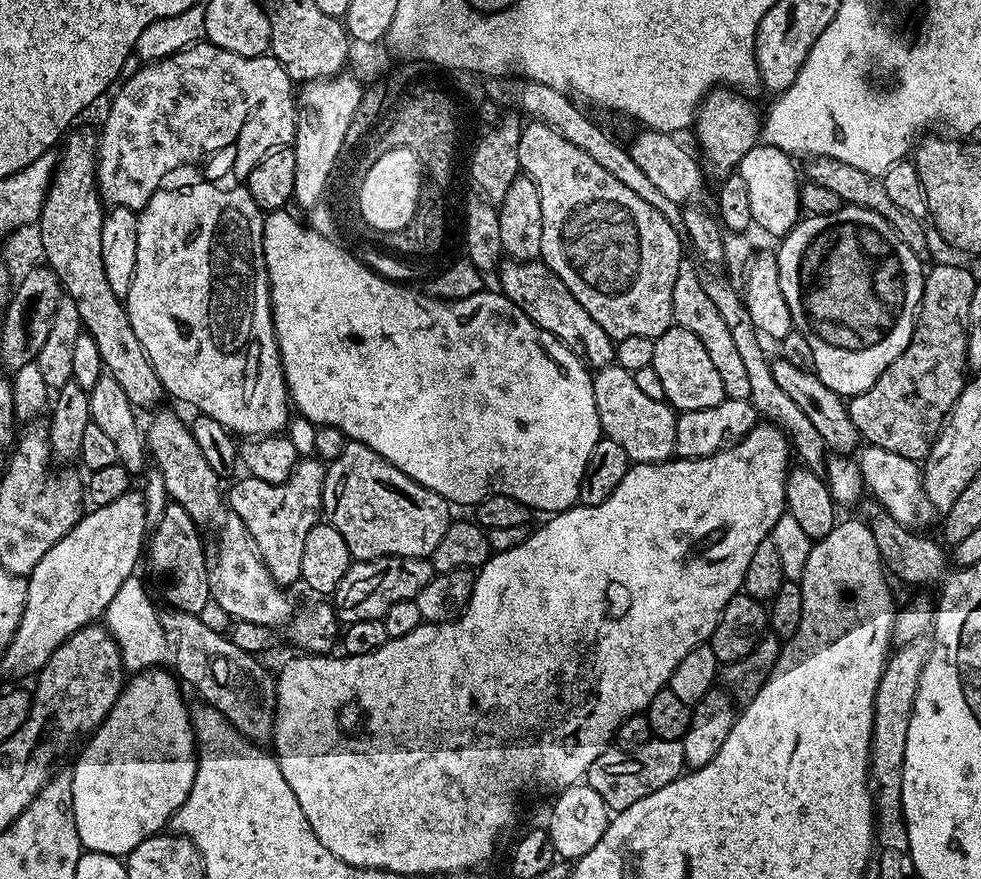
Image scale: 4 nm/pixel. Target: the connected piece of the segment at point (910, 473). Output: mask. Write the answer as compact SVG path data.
M871 446L861 447L859 454L860 468L847 455L837 455L827 461L826 479L833 500L840 506L852 504L859 498L860 487L865 484L885 513L892 515L900 524L914 525L920 516L920 507L926 504L921 465L910 458L902 458L902 454L890 454L890 450Z

